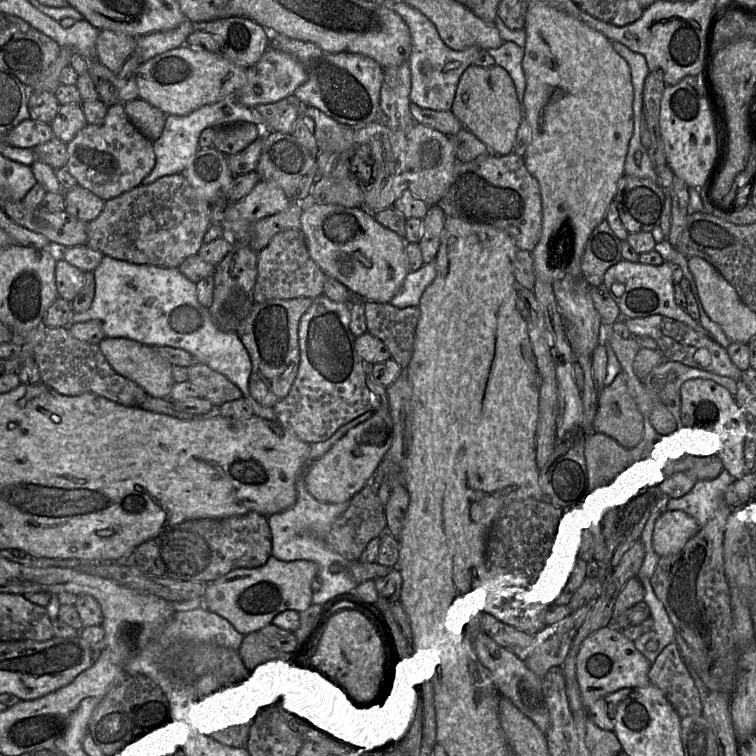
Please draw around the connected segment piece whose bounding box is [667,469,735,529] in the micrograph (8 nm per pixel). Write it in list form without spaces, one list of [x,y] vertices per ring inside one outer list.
[[[726,469],[715,479],[699,479],[685,495],[669,497],[667,509],[682,510],[691,515],[700,529],[713,517],[725,518],[726,525],[730,511],[725,507],[724,494],[734,481]]]

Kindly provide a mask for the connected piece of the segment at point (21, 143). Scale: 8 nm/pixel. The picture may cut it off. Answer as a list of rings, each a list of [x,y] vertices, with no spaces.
[[[29,118],[10,129],[3,141],[14,147],[34,149],[53,137],[54,132],[50,124]]]

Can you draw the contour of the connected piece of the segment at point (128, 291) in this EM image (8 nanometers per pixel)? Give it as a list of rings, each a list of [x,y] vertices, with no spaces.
[[[109,256],[102,258],[99,266],[93,270],[95,295],[90,308],[83,313],[74,313],[69,325],[91,320],[102,322],[103,333],[109,338],[127,338],[147,346],[167,346],[179,348],[193,355],[199,364],[222,374],[242,392],[253,409],[253,415],[276,422],[274,409],[258,404],[249,393],[248,381],[251,374],[250,356],[241,342],[237,332],[223,332],[217,328],[208,308],[197,300],[196,284],[188,280],[177,268],[166,268],[153,265],[133,264]]]

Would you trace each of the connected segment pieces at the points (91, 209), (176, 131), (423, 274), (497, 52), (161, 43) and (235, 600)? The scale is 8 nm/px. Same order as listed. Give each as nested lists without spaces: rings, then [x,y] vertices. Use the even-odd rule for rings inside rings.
[[[80,185],[64,193],[64,211],[84,222],[94,220],[102,211],[105,200]]]
[[[236,94],[228,95],[215,103],[204,105],[184,116],[167,115],[162,135],[153,142],[156,156],[155,166],[141,184],[147,185],[161,177],[183,173],[199,149],[199,136],[205,128],[217,128],[237,122],[255,124],[264,132],[265,123],[262,117],[253,108],[242,104],[237,99]]]
[[[434,262],[424,264],[415,272],[409,272],[399,292],[392,298],[391,304],[397,308],[418,307],[424,290],[436,277]]]
[[[504,42],[499,48],[489,49],[488,53],[494,58],[495,64],[504,68],[513,80],[517,98],[523,108],[526,79],[522,68],[524,48],[514,42]]]
[[[186,19],[176,28],[137,37],[133,55],[142,62],[186,44],[189,35],[197,30],[196,23]]]
[[[273,555],[267,563],[259,568],[239,568],[207,584],[207,600],[205,607],[227,620],[246,642],[262,640],[262,630],[273,625],[274,618],[285,612],[306,612],[312,605],[311,584],[318,577],[318,566],[311,561],[283,562]]]

